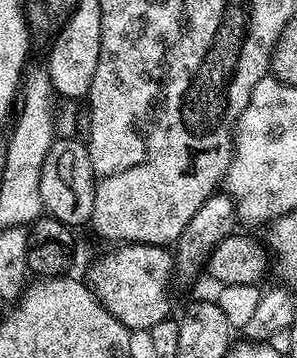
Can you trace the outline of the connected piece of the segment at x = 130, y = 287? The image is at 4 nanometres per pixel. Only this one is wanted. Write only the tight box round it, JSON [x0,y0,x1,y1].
[87,243,175,333]

